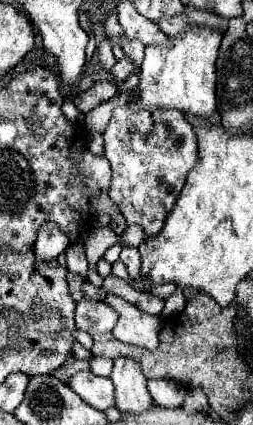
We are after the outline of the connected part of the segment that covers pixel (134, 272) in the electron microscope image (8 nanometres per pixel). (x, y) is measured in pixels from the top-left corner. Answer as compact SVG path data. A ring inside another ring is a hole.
M124 246L122 254L120 254L120 260L126 264L126 268L130 272L130 282L138 290L144 290L144 284L140 284L140 254L138 254L138 248Z

